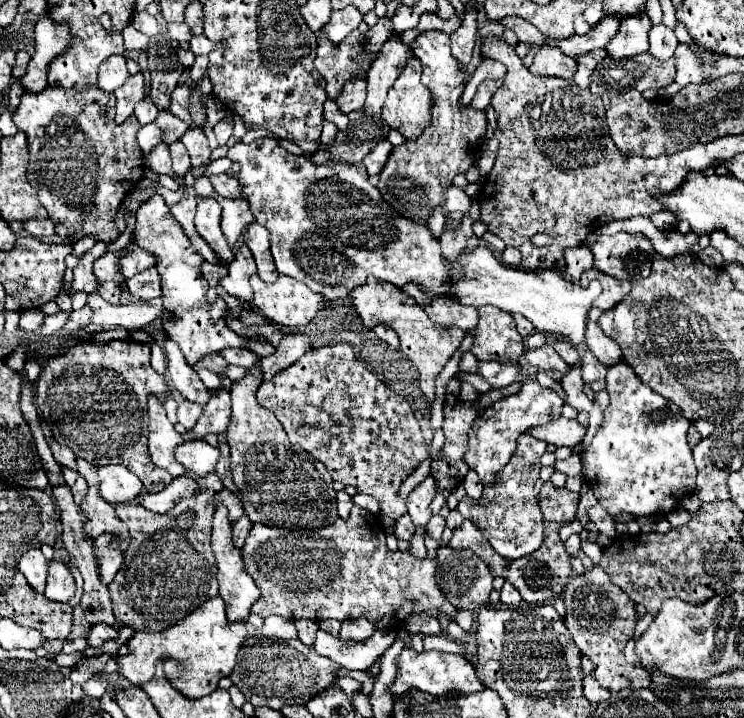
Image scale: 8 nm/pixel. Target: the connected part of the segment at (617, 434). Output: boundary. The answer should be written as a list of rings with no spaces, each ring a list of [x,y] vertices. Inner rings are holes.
[[[617,363],[609,367],[607,393],[611,397],[611,403],[605,409],[603,423],[597,429],[591,445],[583,453],[583,475],[593,489],[597,503],[605,507],[611,517],[619,517],[621,513],[629,513],[633,519],[665,515],[695,489],[697,469],[687,445],[687,431],[691,423],[683,417],[681,409],[673,405],[673,401],[665,399],[649,385],[645,385],[627,363]]]

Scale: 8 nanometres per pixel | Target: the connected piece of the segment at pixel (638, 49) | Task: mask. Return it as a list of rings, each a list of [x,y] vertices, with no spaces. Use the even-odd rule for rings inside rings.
[[[645,11],[641,15],[633,15],[633,19],[623,19],[621,27],[617,31],[617,37],[613,37],[607,43],[605,51],[615,59],[645,53],[649,49],[647,35],[649,35],[651,27],[653,27],[653,23]]]

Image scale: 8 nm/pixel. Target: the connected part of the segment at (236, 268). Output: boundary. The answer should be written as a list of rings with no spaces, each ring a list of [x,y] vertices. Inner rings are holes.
[[[247,245],[239,247],[235,253],[233,263],[229,263],[229,273],[221,279],[223,289],[229,295],[237,295],[241,301],[251,301],[253,299],[253,289],[249,285],[249,277],[257,271],[253,263],[253,255]]]

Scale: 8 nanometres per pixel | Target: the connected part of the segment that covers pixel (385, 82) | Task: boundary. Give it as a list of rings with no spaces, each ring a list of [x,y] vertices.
[[[393,33],[387,43],[383,43],[379,57],[367,71],[367,101],[363,107],[367,117],[381,117],[385,95],[405,69],[405,63],[409,63],[409,55],[413,55],[413,51],[401,41],[399,33]]]

